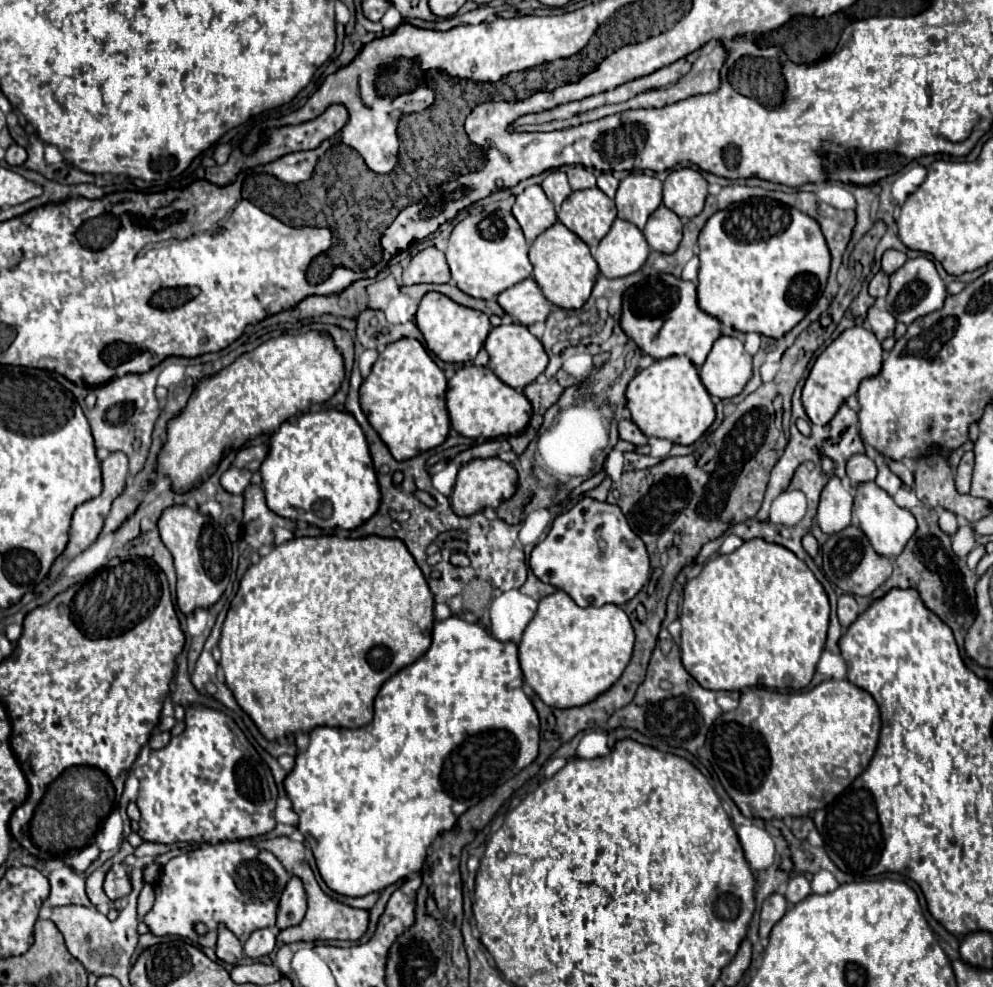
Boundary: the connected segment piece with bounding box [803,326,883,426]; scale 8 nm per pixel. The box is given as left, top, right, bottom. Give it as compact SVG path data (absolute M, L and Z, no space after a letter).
M855 326L837 336L813 364L807 382L803 386L803 408L813 424L829 424L841 404L853 396L865 378L873 378L881 372L883 348L875 334L865 326Z

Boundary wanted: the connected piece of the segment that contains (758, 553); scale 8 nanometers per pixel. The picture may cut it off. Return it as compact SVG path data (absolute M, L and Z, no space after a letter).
M753 538L733 554L717 554L707 560L701 574L687 582L681 606L681 660L685 670L709 690L743 690L765 686L775 690L803 690L815 674L821 658L827 626L829 600L825 588L805 562L791 550Z

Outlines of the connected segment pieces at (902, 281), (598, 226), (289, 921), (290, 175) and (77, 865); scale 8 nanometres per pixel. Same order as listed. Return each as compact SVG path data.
M927 256L907 260L897 272L893 272L889 276L889 280L891 280L891 288L887 294L887 312L891 312L897 322L903 322L907 326L917 318L923 318L927 314L939 310L947 298L945 284L937 274L935 264Z
M597 188L571 192L559 210L559 222L575 232L589 248L601 242L615 218L615 202L605 198Z
M291 878L285 892L281 894L279 912L277 912L277 928L285 930L291 926L297 926L305 918L307 902L305 902L305 890L299 878Z
M326 140L314 150L287 154L287 156L267 164L263 167L263 170L286 184L307 181L314 172L320 154L325 154L331 146L332 142Z
M91 844L71 855L68 866L76 871L83 872L98 858L99 854L100 850L97 846Z

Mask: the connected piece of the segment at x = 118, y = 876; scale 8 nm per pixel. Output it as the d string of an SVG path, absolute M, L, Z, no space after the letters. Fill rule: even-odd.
M113 864L109 868L105 882L103 882L103 890L111 900L117 900L117 898L123 898L129 894L129 890L131 890L129 874L123 870L121 864Z

